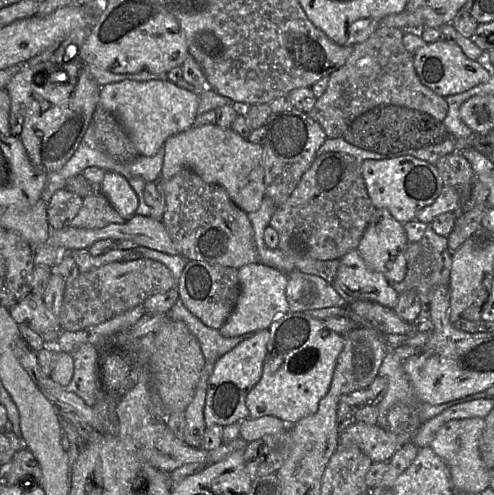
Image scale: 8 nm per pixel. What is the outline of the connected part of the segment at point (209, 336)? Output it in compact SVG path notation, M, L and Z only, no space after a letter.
M180 298L171 308L169 317L186 323L200 343L205 362L216 363L220 357L231 351L240 342L255 334L246 333L236 337L224 337L220 334L219 330L206 326L193 315L184 306Z

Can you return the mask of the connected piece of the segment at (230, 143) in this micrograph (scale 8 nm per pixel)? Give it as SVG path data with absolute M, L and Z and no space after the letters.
M206 124L170 136L164 143L165 155L160 180L166 181L184 168L194 171L208 184L223 187L233 203L245 213L256 212L265 197L262 145L250 143L232 128Z

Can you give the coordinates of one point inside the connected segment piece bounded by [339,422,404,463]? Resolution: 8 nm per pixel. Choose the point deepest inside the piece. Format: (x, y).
(379, 445)

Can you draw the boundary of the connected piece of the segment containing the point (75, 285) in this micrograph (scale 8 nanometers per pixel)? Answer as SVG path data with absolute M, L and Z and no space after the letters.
M138 259L111 262L87 272L79 272L73 281L66 284L59 321L63 331L77 332L142 305L153 295L168 292L176 286L176 280L161 262Z

